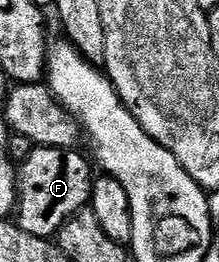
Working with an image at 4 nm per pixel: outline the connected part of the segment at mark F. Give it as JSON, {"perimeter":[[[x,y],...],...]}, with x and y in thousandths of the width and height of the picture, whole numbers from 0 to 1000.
{"perimeter":[[[160,561],[78,645],[78,855],[96,882],[155,905],[247,908],[279,866],[333,821],[402,794],[416,760],[425,630],[361,588],[356,565],[265,569],[260,561]]]}

